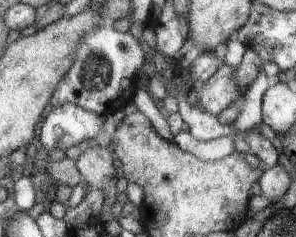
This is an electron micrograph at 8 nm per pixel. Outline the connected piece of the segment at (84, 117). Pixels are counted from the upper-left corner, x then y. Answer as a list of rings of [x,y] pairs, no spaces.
[[[59,104],[52,107],[43,118],[43,124],[39,128],[40,147],[46,150],[58,148],[64,152],[83,140],[93,143],[105,120],[105,117],[82,110],[79,106]]]

